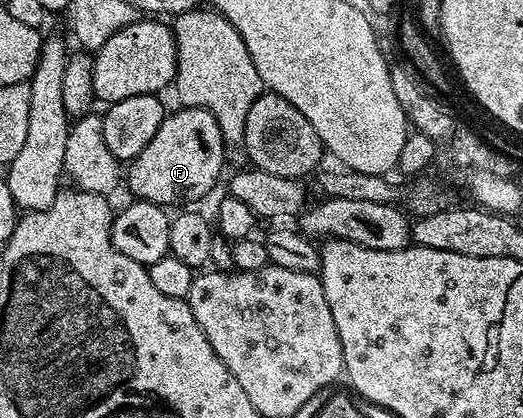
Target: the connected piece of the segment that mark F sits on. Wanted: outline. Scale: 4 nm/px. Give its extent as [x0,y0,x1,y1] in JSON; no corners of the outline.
[126,107,226,208]

